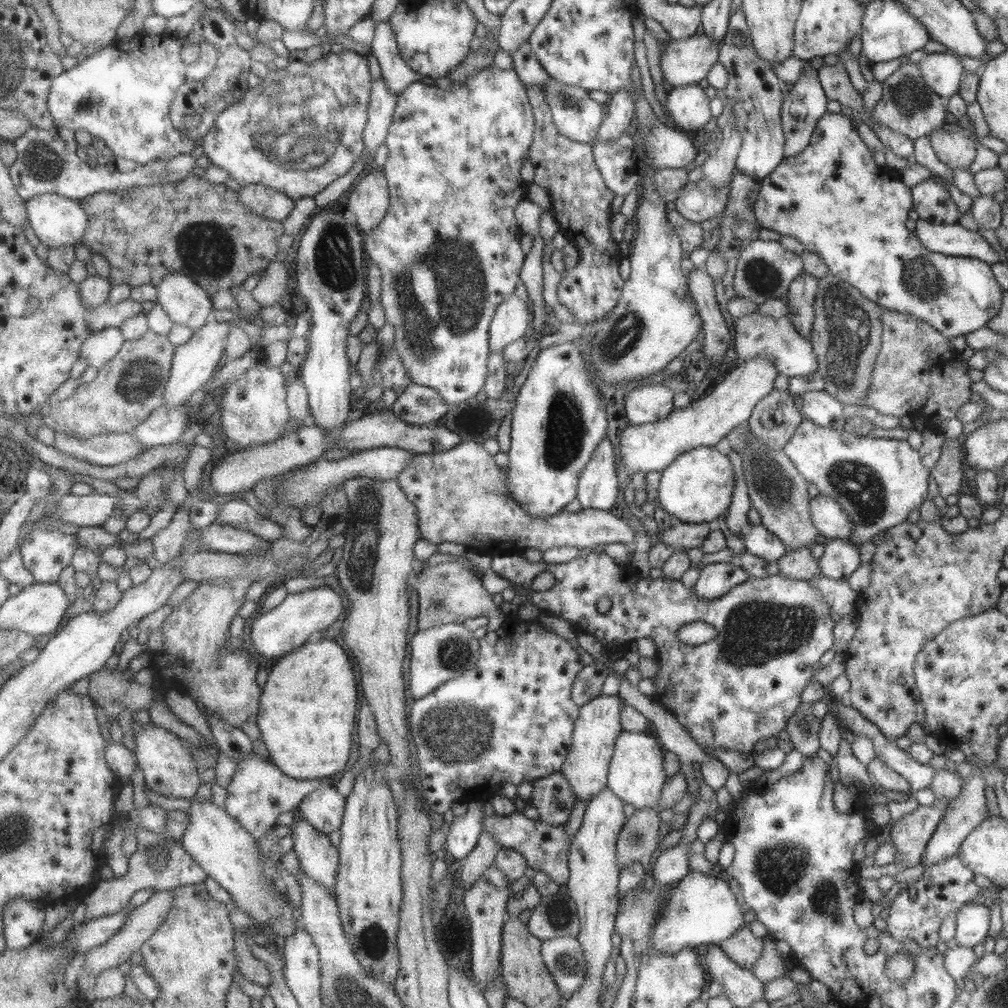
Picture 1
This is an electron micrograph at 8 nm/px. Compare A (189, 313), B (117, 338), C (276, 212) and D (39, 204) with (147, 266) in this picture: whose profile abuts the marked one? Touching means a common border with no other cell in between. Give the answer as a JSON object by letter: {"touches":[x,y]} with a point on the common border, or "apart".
{"A":{"touches":[190,278]},"B":"apart","C":{"touches":[256,212]},"D":{"touches":[87,221]}}

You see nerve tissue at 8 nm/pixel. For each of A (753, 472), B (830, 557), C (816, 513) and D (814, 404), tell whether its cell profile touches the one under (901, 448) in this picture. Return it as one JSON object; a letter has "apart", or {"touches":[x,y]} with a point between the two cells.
{"A":{"touches":[794,466]},"B":{"touches":[852,542]},"C":{"touches":[842,509]},"D":{"touches":[821,425]}}

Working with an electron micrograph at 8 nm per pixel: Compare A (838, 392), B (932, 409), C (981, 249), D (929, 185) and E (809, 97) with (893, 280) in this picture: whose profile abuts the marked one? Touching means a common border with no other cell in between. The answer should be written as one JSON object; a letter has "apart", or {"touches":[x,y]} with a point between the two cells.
{"A":{"touches":[855,289]},"B":{"touches":[918,320]},"C":{"touches":[947,255]},"D":{"touches":[910,197]},"E":{"touches":[810,137]}}

